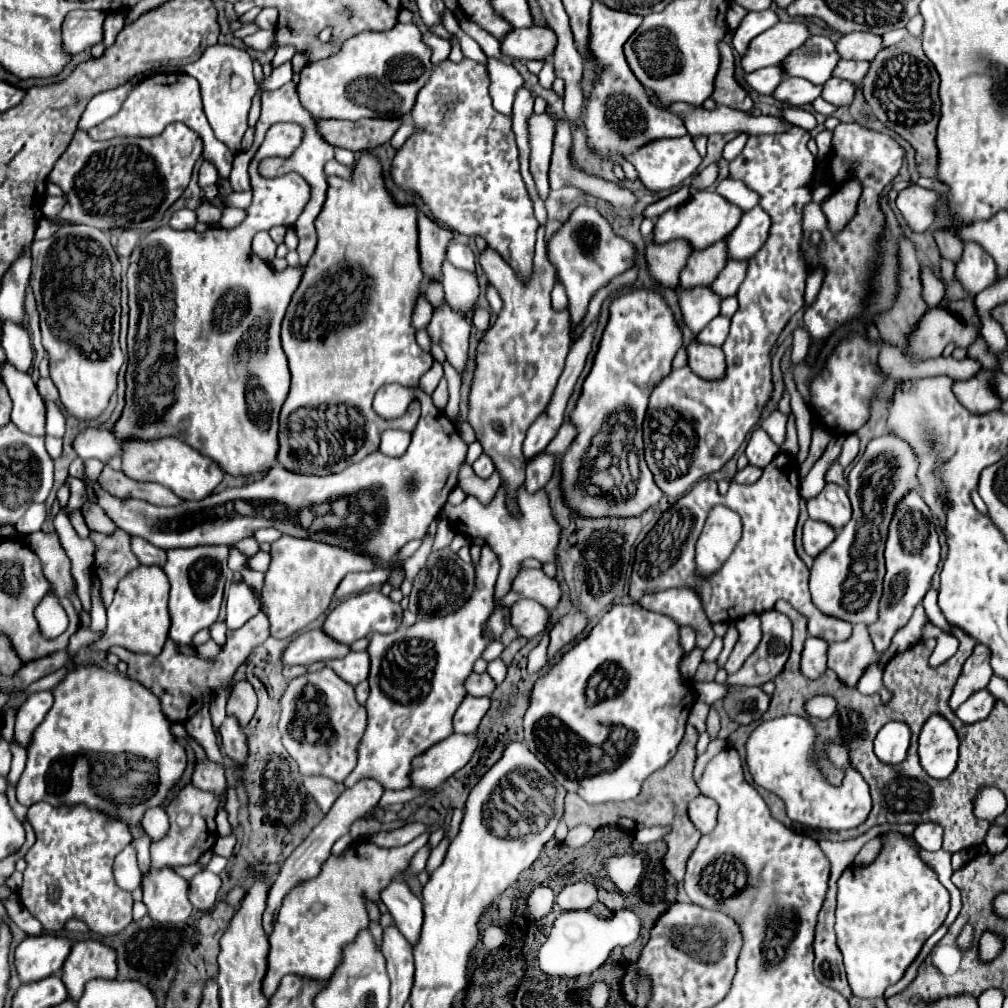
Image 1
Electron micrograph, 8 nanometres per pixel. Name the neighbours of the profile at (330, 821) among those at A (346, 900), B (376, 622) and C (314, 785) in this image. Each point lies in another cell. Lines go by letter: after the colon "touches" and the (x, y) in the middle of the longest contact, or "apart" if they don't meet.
A: touches (294, 887)
B: apart
C: touches (334, 800)

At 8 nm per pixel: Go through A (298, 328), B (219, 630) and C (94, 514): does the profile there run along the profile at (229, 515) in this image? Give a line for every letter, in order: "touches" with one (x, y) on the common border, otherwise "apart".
A: touches (311, 474)
B: apart
C: touches (105, 512)

